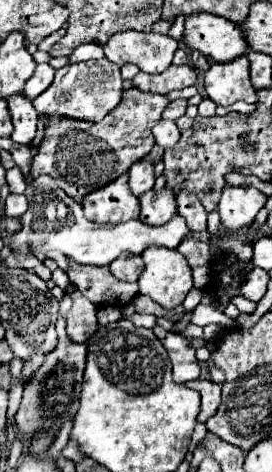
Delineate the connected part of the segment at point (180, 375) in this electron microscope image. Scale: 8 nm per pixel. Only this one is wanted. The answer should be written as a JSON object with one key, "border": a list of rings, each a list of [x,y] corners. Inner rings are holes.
{"border":[[[154,327],[154,335],[162,341],[164,349],[168,351],[168,357],[172,361],[172,373],[176,383],[194,381],[200,375],[200,363],[194,355],[194,349],[186,345],[186,339],[178,333],[166,331],[162,327]]]}

